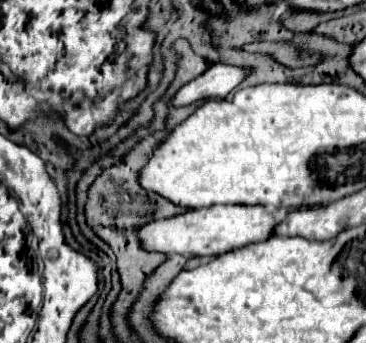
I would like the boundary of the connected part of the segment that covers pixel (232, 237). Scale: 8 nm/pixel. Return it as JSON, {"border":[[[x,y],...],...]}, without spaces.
{"border":[[[213,205],[203,209],[191,209],[169,219],[149,221],[137,227],[139,243],[145,251],[155,253],[179,253],[179,255],[197,255],[197,257],[215,257],[217,253],[227,253],[241,249],[247,243],[269,239],[277,219],[263,207],[249,205]]]}

